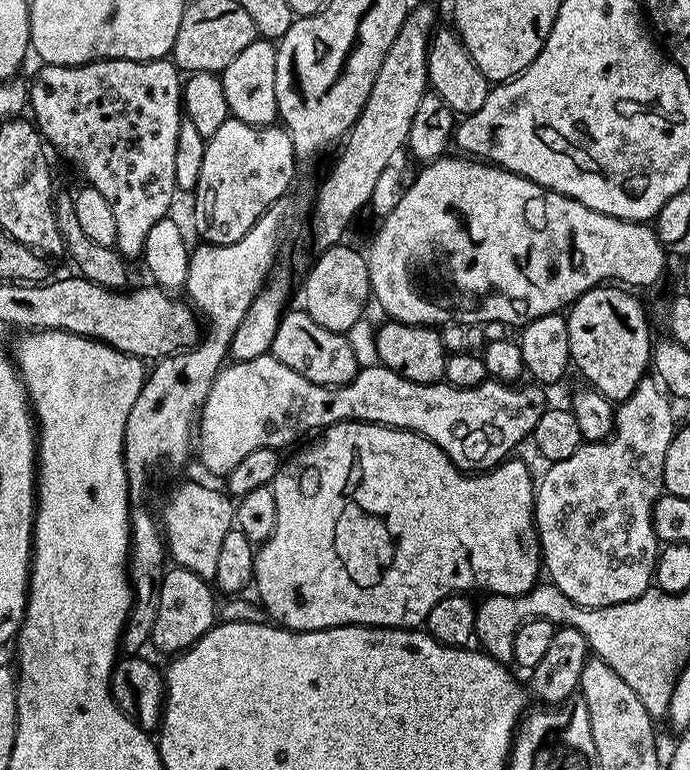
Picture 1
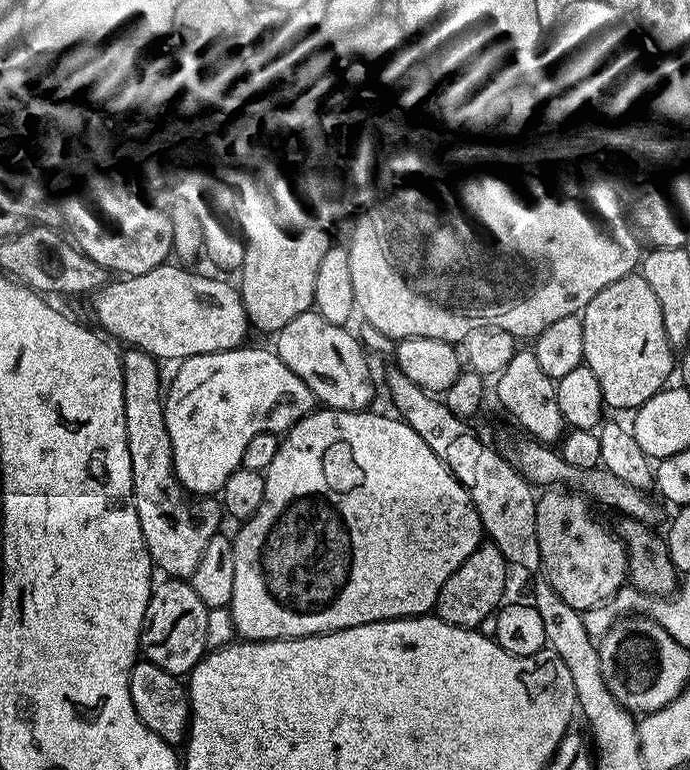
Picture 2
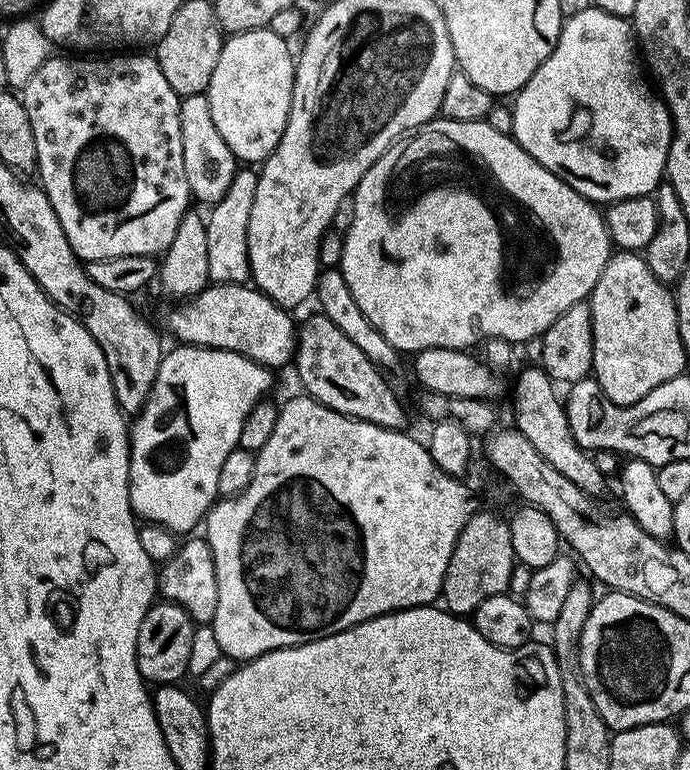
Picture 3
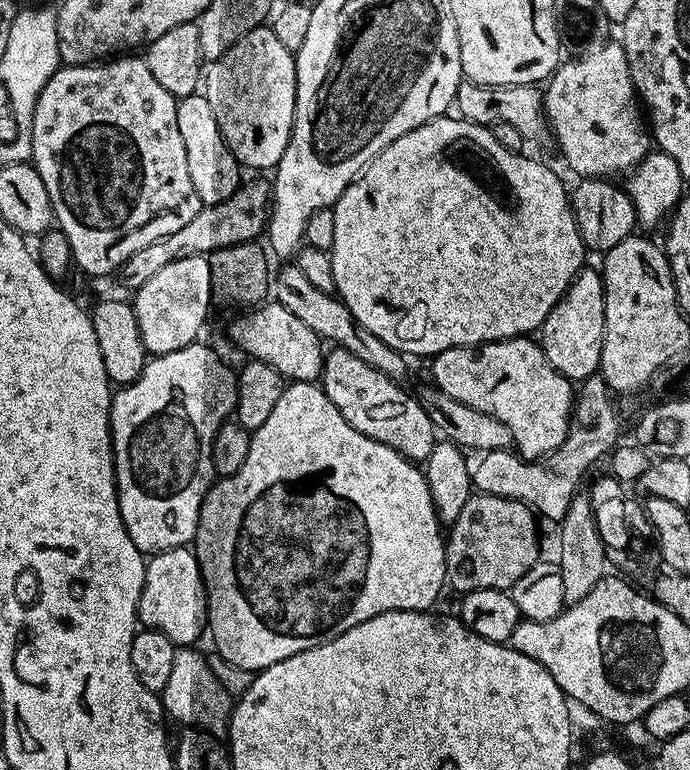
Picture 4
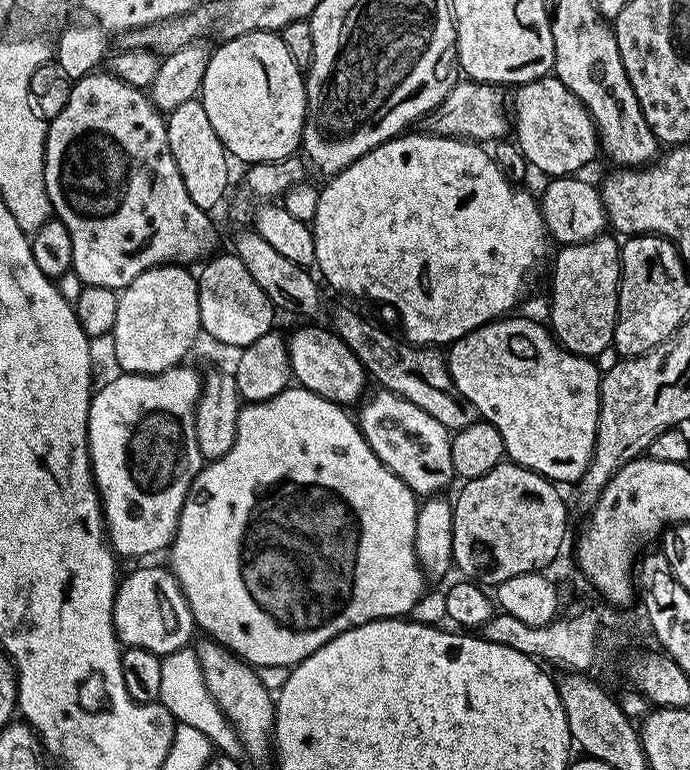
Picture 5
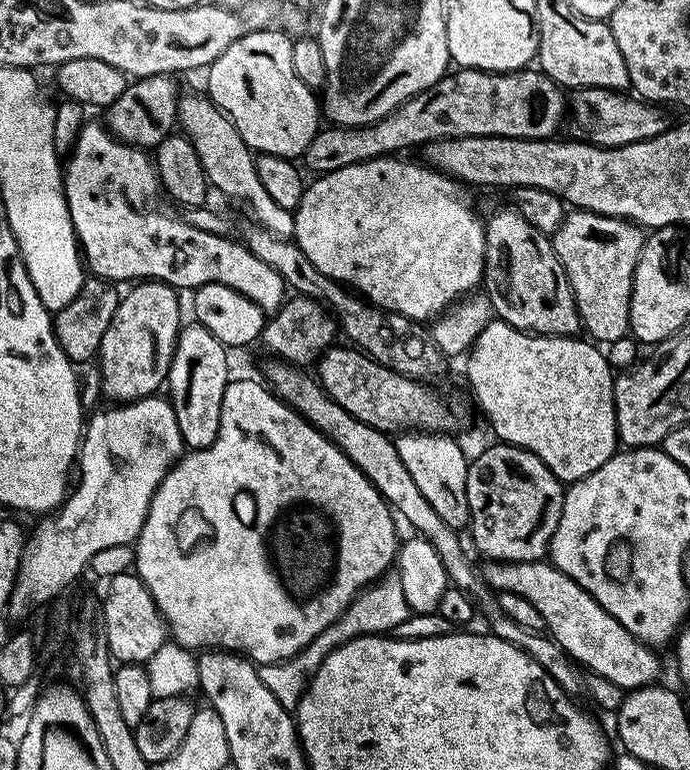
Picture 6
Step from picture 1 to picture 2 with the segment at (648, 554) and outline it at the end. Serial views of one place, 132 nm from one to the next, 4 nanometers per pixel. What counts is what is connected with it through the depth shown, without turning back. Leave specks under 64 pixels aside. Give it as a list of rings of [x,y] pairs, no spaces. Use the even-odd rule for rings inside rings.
[[[544,490],[539,493],[536,501],[536,521],[538,522],[538,546],[540,547],[540,568],[542,569],[543,579],[550,582],[550,586],[554,586],[554,590],[558,594],[558,598],[562,598],[562,602],[566,602],[566,606],[574,606],[574,610],[578,610],[583,614],[587,608],[592,608],[600,603],[601,600],[608,600],[615,592],[619,592],[625,587],[628,580],[628,551],[624,548],[624,541],[620,539],[615,531],[612,532],[592,513],[593,505],[588,497],[580,495],[575,490]]]

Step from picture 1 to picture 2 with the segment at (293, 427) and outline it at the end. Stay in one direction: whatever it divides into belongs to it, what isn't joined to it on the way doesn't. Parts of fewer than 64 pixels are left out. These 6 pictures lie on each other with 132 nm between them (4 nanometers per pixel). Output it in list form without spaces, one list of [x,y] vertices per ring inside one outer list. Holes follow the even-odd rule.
[[[248,347],[198,354],[181,360],[172,385],[167,385],[164,413],[166,430],[170,434],[172,465],[178,482],[191,495],[211,497],[219,493],[226,478],[230,478],[230,474],[234,474],[234,470],[241,467],[246,446],[254,438],[258,438],[258,434],[287,433],[303,416],[313,411],[312,391],[308,389],[306,382],[302,382],[302,378],[298,378],[298,374],[294,374],[294,370],[290,370],[290,366],[281,362],[271,347]]]

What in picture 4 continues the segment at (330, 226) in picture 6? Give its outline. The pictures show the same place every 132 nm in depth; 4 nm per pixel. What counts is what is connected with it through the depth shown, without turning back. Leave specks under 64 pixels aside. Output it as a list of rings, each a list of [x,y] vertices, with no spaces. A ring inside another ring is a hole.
[[[452,114],[438,116],[435,120],[402,134],[402,138],[390,142],[390,146],[383,148],[369,162],[368,167],[352,181],[352,184],[346,186],[346,190],[336,200],[332,213],[334,214],[334,242],[331,253],[334,262],[335,295],[344,301],[350,314],[354,314],[354,318],[358,322],[362,322],[362,326],[366,326],[366,330],[370,330],[370,334],[378,334],[378,338],[382,338],[382,342],[386,342],[391,348],[396,348],[399,352],[412,358],[415,356],[431,358],[442,350],[488,344],[491,340],[508,340],[512,336],[535,333],[550,314],[550,310],[554,310],[556,303],[564,297],[564,291],[568,289],[570,282],[586,264],[584,239],[580,237],[580,231],[572,213],[570,192],[567,187],[564,189],[559,174],[554,169],[547,168],[542,161],[531,160],[528,154],[511,152],[503,148],[498,142],[498,138],[494,138],[491,127],[471,124],[469,120],[459,119]],[[448,140],[468,140],[468,144],[476,144],[476,148],[480,148],[480,152],[488,152],[490,162],[500,164],[500,172],[504,172],[506,184],[512,184],[512,188],[516,188],[516,196],[520,196],[520,205],[518,205],[520,212],[516,212],[516,216],[508,216],[508,209],[500,212],[500,208],[496,208],[491,191],[478,182],[467,182],[468,209],[465,212],[460,209],[461,173],[459,176],[458,173],[452,172],[450,156],[440,156],[440,152],[444,150],[444,144],[448,144]]]

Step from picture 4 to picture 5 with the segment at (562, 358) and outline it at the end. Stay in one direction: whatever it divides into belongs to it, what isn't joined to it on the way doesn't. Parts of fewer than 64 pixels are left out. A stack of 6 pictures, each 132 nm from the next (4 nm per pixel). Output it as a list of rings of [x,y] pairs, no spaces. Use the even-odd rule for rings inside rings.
[[[601,234],[590,242],[566,244],[559,249],[560,253],[551,261],[552,264],[552,309],[548,316],[552,319],[550,331],[553,337],[575,356],[595,358],[606,347],[612,346],[618,318],[618,294],[620,293],[620,244],[615,235]]]

